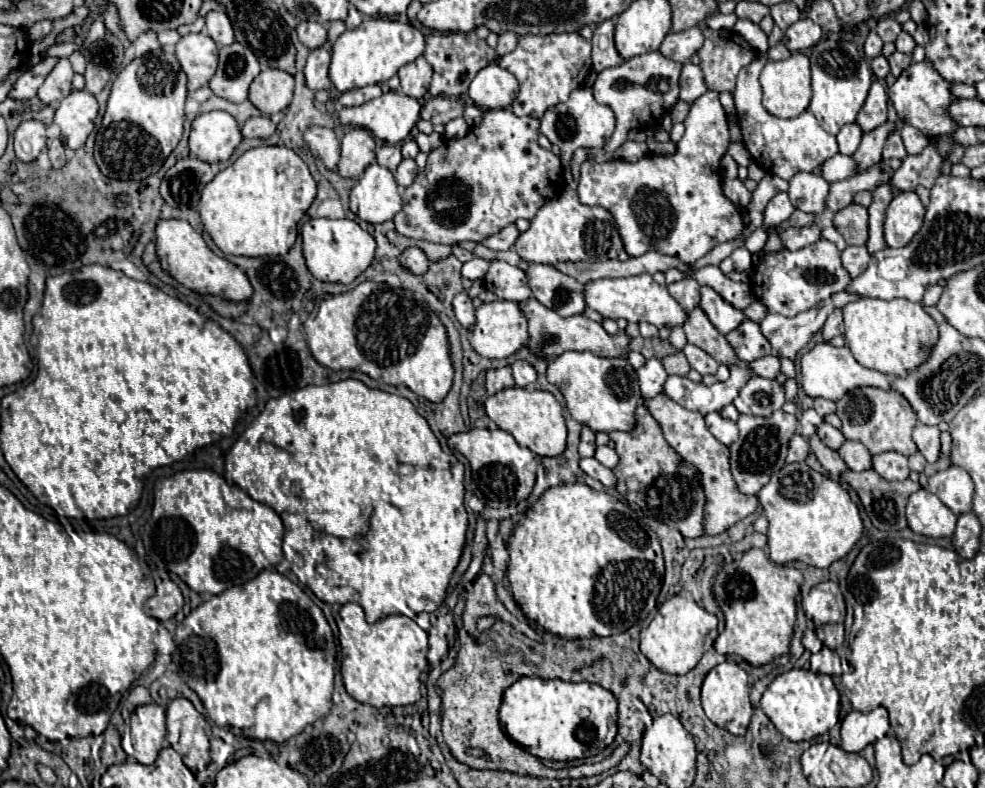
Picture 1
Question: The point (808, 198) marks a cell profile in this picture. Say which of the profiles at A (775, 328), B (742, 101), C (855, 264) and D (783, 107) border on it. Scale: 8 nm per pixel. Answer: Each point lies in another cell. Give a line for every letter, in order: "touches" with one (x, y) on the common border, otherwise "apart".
A: apart
B: touches (804, 171)
C: apart
D: apart

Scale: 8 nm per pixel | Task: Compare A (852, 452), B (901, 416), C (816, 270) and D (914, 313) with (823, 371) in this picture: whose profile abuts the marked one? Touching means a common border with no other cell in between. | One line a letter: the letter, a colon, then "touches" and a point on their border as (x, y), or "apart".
A: apart
B: touches (865, 386)
C: apart
D: touches (866, 366)

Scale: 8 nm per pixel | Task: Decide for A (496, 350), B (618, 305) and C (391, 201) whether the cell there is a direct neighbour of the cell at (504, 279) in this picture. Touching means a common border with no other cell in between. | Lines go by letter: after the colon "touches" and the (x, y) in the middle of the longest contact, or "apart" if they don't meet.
A: touches (509, 300)
B: apart
C: apart

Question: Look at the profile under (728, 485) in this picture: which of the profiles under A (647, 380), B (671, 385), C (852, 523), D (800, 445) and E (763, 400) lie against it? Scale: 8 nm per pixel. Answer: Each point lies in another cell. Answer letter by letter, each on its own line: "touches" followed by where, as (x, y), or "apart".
A: touches (653, 397)
B: touches (681, 405)
C: touches (758, 502)
D: apart
E: apart

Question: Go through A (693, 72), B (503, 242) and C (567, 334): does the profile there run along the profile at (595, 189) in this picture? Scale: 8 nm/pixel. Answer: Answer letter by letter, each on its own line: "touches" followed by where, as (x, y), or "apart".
A: touches (699, 97)
B: apart
C: apart

